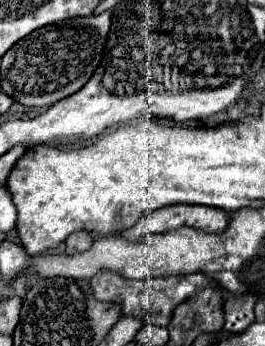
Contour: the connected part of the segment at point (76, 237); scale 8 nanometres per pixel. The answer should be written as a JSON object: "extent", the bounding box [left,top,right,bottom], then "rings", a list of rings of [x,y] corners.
{"extent":[65,230,93,254],"rings":[[[81,230],[81,232],[71,234],[71,236],[65,240],[65,244],[67,244],[67,254],[79,254],[79,252],[85,252],[85,250],[91,248],[93,238],[91,238],[89,232]]]}

